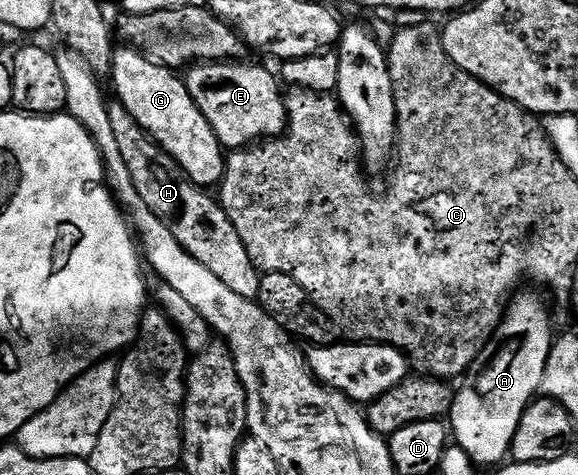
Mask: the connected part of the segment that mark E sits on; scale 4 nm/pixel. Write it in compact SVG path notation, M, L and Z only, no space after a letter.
M247 60L200 62L186 71L185 81L201 116L209 120L220 146L228 151L241 150L262 138L278 138L287 128L287 106L284 95L279 95L280 83L263 66L250 66Z

